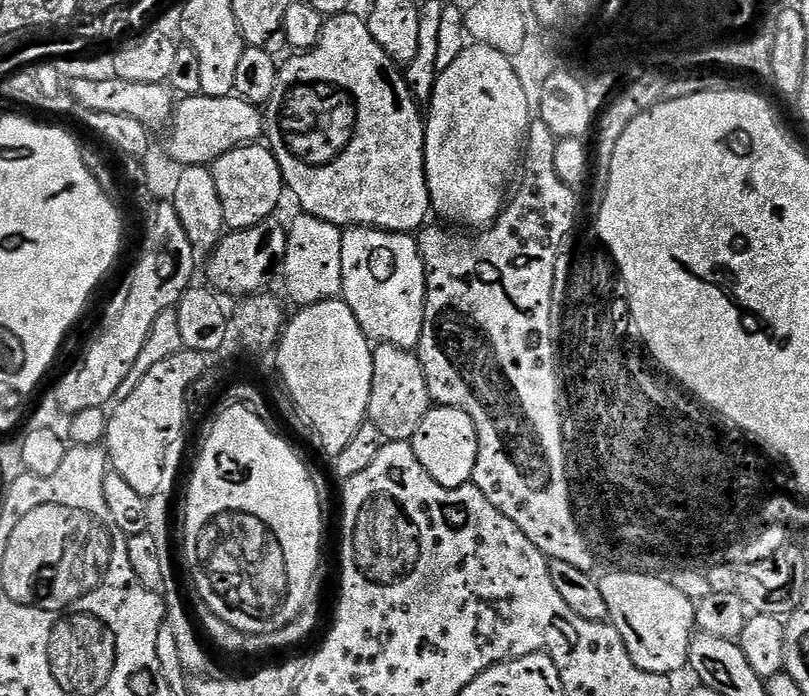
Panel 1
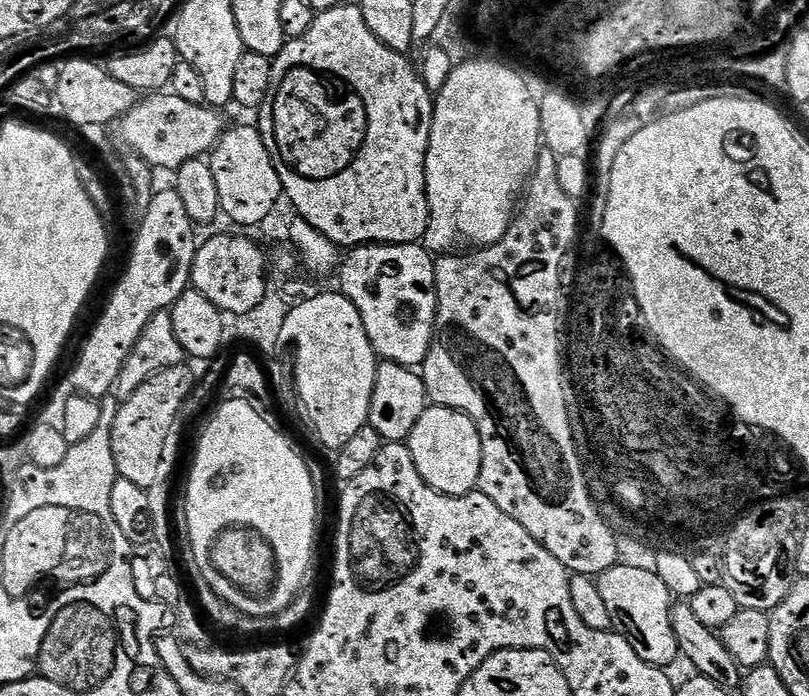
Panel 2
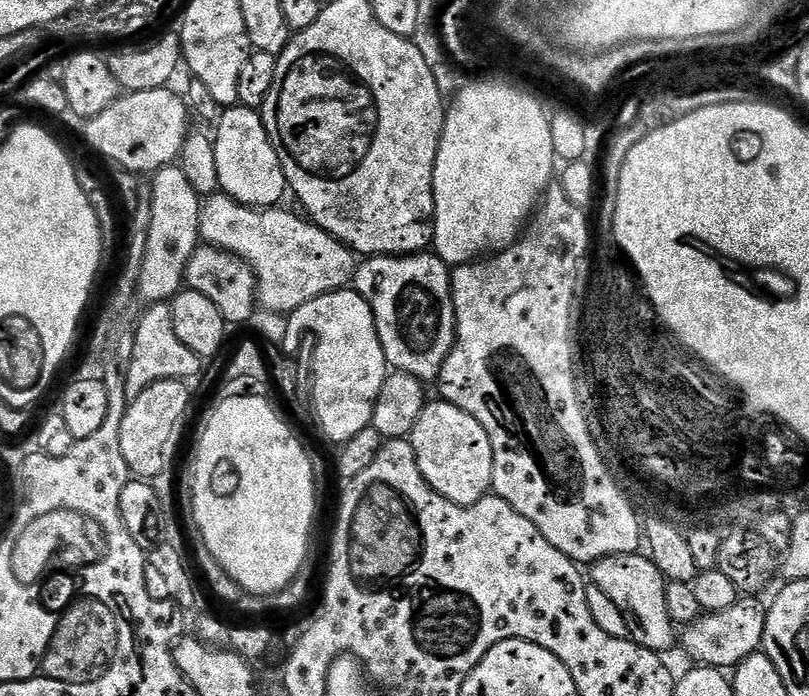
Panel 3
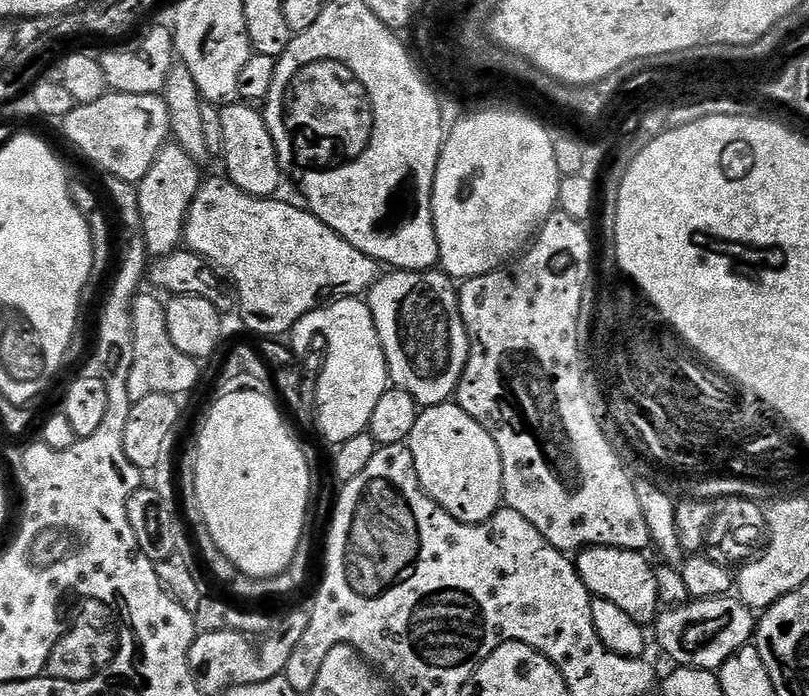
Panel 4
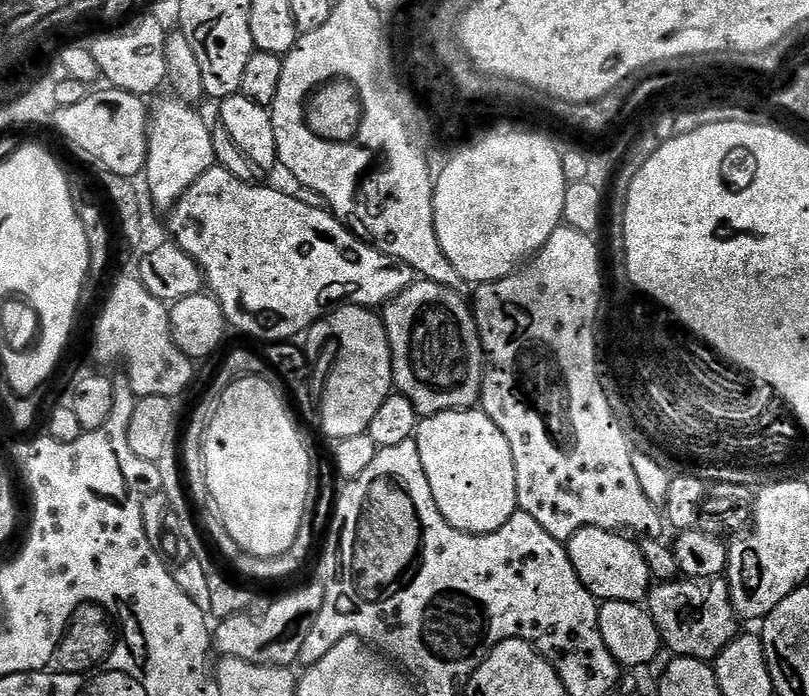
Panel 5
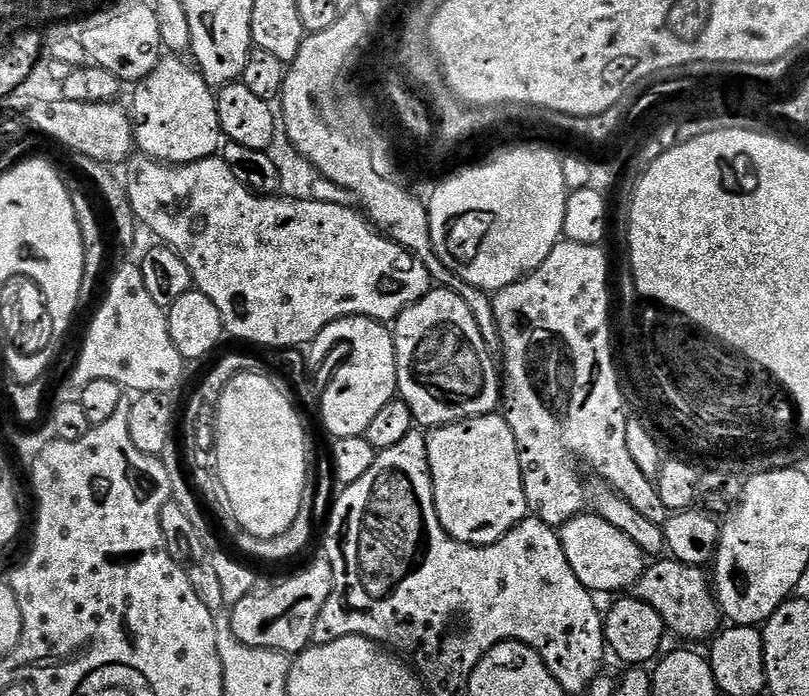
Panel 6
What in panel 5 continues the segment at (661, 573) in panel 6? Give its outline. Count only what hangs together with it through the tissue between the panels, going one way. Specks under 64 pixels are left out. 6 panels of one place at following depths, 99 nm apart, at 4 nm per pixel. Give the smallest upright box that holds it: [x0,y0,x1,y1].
[646,578,738,662]

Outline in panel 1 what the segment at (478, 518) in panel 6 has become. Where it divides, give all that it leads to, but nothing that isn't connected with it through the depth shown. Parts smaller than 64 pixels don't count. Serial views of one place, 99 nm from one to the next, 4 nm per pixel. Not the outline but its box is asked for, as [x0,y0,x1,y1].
[411,407,478,488]

